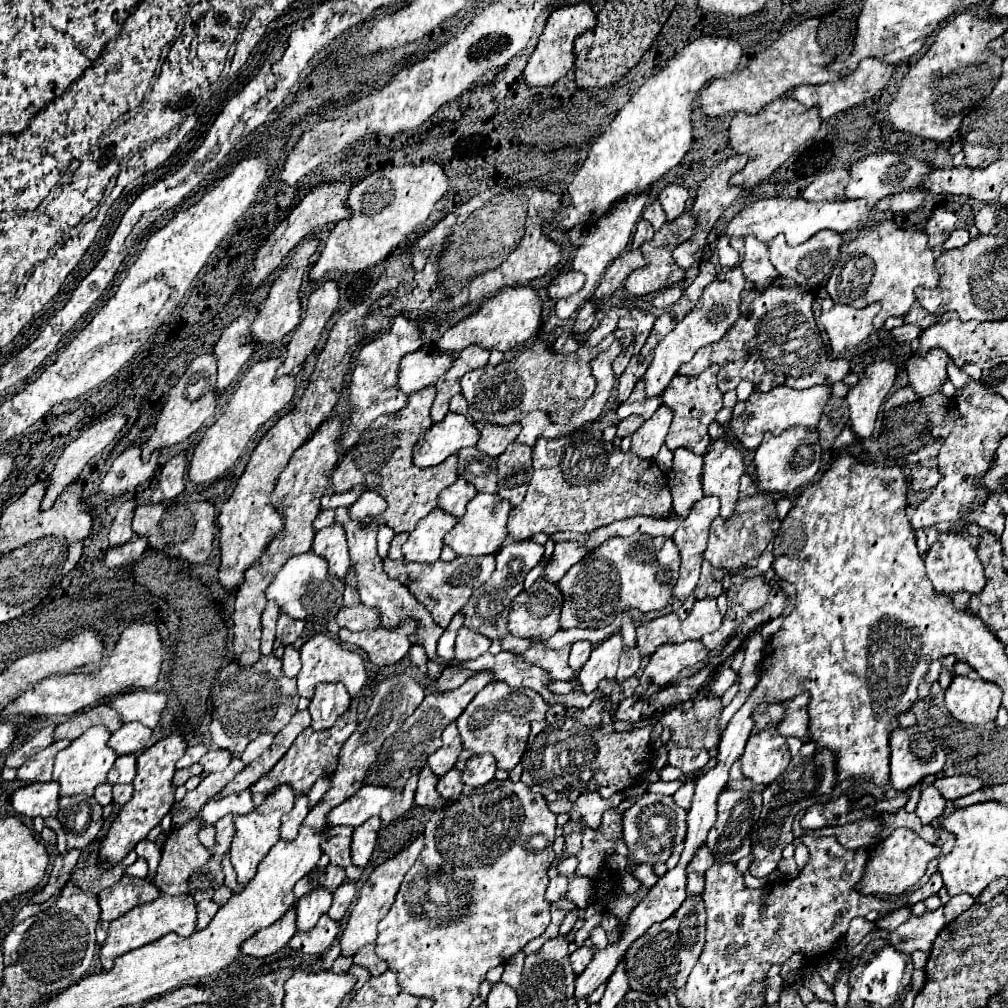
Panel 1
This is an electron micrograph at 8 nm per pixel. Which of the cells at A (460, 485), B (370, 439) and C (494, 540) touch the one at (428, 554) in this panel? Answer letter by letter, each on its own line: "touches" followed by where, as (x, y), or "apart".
A: touches (448, 512)
B: touches (423, 517)
C: touches (449, 531)

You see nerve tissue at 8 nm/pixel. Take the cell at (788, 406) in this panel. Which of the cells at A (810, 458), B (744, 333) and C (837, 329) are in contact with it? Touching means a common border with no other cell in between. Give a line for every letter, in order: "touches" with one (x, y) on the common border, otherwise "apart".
A: touches (783, 432)
B: touches (792, 387)
C: apart

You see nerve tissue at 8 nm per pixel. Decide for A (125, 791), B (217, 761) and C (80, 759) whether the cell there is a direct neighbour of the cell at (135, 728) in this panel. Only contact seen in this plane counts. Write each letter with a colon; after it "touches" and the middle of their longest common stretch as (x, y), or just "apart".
A: apart
B: apart
C: touches (111, 747)

